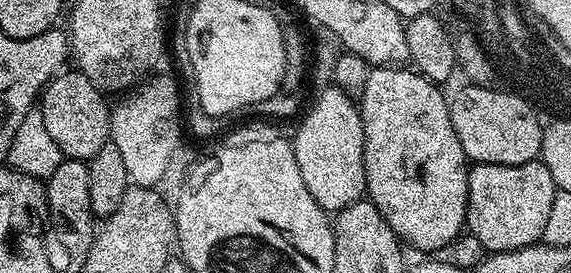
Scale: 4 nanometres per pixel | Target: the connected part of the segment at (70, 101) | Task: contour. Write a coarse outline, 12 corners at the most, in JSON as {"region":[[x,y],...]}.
{"region":[[65,69],[38,109],[65,159],[110,141],[105,92]]}

